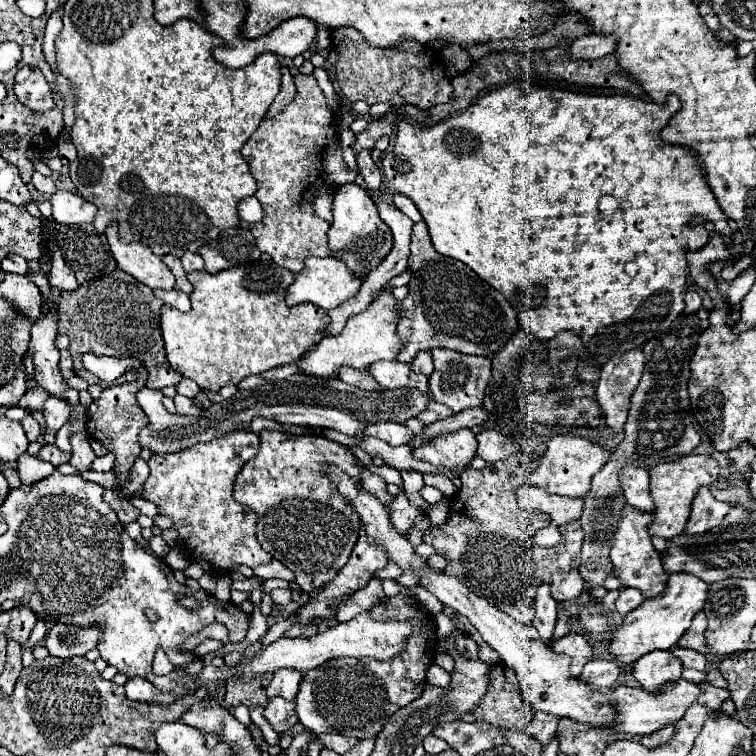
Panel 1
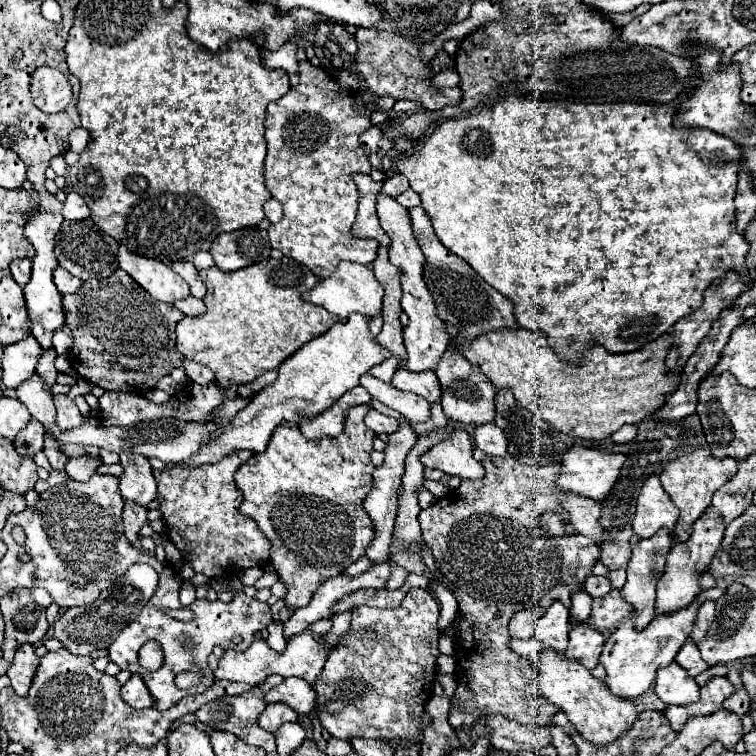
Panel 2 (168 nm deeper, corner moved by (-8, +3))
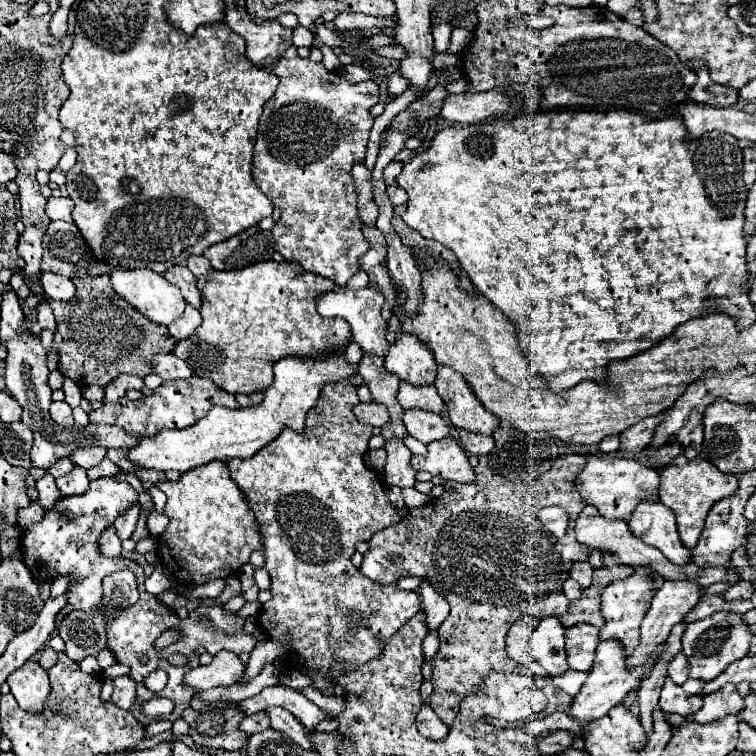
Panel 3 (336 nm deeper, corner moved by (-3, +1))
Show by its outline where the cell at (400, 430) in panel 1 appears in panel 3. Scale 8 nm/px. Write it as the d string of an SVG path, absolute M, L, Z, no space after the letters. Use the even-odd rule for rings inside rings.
M360 402L358 406L354 406L354 414L362 424L368 424L374 428L382 428L390 420L386 408L376 404L376 402L368 402L368 404Z

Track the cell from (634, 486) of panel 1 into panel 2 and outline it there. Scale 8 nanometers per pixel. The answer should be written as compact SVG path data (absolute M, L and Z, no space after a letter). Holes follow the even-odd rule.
M649 476L641 488L637 500L637 512L633 518L633 532L639 538L651 538L657 530L665 528L673 536L679 510L663 490L659 476Z

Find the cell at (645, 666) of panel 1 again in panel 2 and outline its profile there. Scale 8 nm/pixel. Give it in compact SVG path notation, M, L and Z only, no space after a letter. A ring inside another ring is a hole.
M671 662L667 668L659 668L655 692L669 706L687 706L699 700L697 682L691 680L675 662Z

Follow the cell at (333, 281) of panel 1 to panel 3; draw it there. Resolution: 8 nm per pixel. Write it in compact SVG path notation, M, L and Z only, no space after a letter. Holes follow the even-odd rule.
M366 286L360 290L350 290L350 288L338 288L334 292L326 292L318 296L318 312L324 318L330 316L340 316L350 324L352 330L352 338L362 346L364 352L376 354L376 356L386 356L388 352L388 340L386 340L386 322L382 318L382 304L384 304L384 296L380 292L376 292L374 288Z

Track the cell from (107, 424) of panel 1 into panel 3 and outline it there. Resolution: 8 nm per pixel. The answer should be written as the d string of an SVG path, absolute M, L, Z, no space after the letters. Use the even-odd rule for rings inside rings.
M192 376L192 378L164 381L154 390L153 395L144 396L138 402L134 402L130 398L120 398L116 402L104 402L102 408L90 412L90 422L116 424L116 426L122 426L130 434L154 436L154 434L158 434L158 430L174 430L174 428L180 430L180 428L192 426L194 422L204 418L208 414L208 410L216 404L226 406L226 408L238 406L238 402L232 394L218 388L208 378Z

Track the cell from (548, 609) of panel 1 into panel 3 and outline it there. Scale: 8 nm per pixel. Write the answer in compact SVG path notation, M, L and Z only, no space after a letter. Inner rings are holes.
M546 616L532 634L530 656L538 660L550 676L558 676L568 670L564 652L564 632L558 616Z

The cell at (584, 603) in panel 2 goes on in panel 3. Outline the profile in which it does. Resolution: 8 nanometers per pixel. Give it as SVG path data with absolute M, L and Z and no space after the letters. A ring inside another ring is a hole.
M568 578L568 580L564 582L564 594L566 594L566 598L572 602L572 600L578 600L578 598L582 596L582 590L580 590L580 586L578 586L576 580Z

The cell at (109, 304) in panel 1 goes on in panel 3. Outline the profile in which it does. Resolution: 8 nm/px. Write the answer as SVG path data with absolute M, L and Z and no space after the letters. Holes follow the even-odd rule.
M110 276L74 278L72 282L76 286L76 296L70 302L48 300L48 304L58 322L54 350L60 354L62 374L70 376L74 382L82 386L108 386L120 374L138 374L146 378L154 372L154 354L168 354L174 350L176 342L170 338L168 328L142 318L134 306L118 298L110 286Z

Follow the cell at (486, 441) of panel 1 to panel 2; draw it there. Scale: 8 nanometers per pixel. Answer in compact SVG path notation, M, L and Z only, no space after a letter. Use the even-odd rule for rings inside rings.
M495 424L477 426L475 434L473 434L473 442L485 454L491 454L491 456L505 456L507 454L505 434Z

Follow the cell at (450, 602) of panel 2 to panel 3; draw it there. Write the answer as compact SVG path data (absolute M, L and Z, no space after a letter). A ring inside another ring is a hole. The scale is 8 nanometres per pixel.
M430 630L430 632L428 632L428 636L424 638L422 648L424 648L424 656L426 656L426 658L434 658L434 654L436 654L436 652L438 652L438 648L440 648L438 630Z

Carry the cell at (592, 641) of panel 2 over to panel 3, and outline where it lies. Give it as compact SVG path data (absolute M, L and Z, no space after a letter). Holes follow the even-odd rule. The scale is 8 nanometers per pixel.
M590 624L566 628L566 660L572 670L588 672L594 662L594 650L600 644L598 630Z

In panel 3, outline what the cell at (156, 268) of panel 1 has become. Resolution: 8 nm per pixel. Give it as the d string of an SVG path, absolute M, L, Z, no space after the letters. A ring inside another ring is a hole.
M134 268L134 270L112 270L110 276L114 290L156 324L168 326L174 318L178 318L184 312L186 302L182 298L182 292L172 282L166 282L162 274L154 274L152 270L146 268Z

